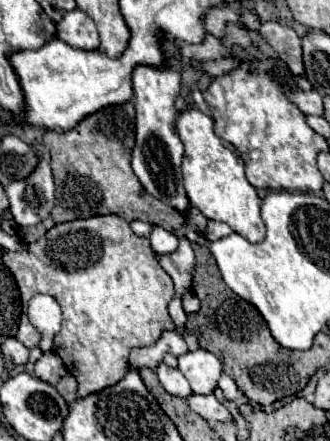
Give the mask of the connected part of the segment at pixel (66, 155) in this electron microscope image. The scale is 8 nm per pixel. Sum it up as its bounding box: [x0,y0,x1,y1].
[42,102,186,230]

